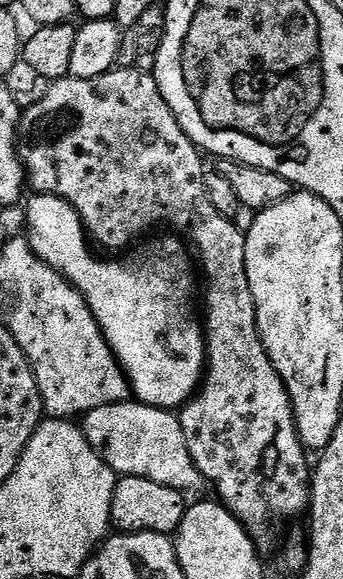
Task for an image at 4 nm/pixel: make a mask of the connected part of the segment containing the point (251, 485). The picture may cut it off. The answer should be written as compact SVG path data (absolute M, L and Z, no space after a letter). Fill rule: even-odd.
M117 66L111 72L102 74L98 78L90 78L89 80L65 78L55 81L49 88L52 89L33 108L25 107L23 109L18 129L18 155L23 163L26 180L31 191L45 196L57 196L65 200L80 215L80 220L84 223L85 233L95 243L97 240L102 247L109 248L112 251L109 253L112 254L119 253L116 252L119 248L126 247L135 236L150 231L155 224L169 224L172 228L188 228L188 236L192 239L193 244L191 247L194 252L194 247L196 247L196 252L200 255L201 262L204 263L204 276L208 279L208 324L206 320L206 371L202 387L178 412L182 434L186 434L186 450L190 450L190 458L194 458L194 466L205 481L216 487L216 492L220 495L217 496L219 503L223 504L247 528L248 535L256 542L256 551L261 554L272 552L276 548L276 535L279 534L280 527L287 520L296 520L303 512L305 515L309 511L312 503L313 469L310 467L310 460L308 464L309 453L303 442L300 441L300 432L296 429L292 396L288 393L288 387L282 382L278 370L274 370L260 337L258 322L256 321L254 294L250 290L250 282L246 274L245 234L238 230L234 220L227 220L222 214L218 214L218 210L214 210L214 202L210 202L210 198L206 194L206 182L204 181L206 167L204 168L203 162L200 161L202 153L182 130L182 126L178 126L166 98L162 98L162 90L152 72L142 72L136 66L132 66L132 68Z

